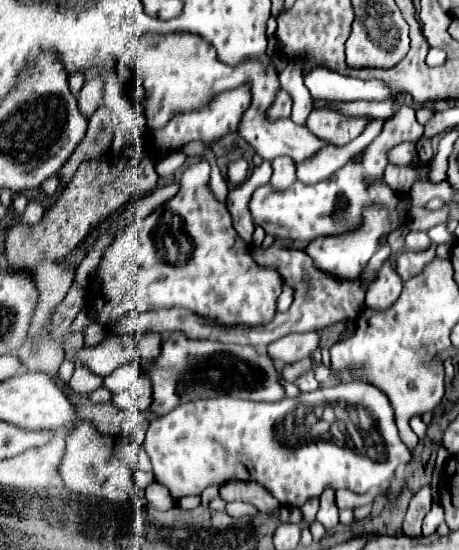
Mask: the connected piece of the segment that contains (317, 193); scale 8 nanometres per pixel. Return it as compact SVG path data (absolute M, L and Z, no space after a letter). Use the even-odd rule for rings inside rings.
M401 105L395 117L385 121L385 127L381 135L375 137L375 141L363 151L363 161L353 163L349 161L343 169L339 169L335 175L331 175L327 181L315 183L315 185L303 185L301 181L295 181L285 191L275 191L271 185L259 187L251 201L249 209L253 215L253 223L263 227L265 233L273 237L283 237L291 241L311 241L323 235L337 235L351 231L361 221L361 209L365 205L377 203L395 207L397 195L389 189L387 183L383 183L383 171L387 167L387 151L393 145L405 143L405 141L419 141L423 137L423 125L415 119L415 109L409 105ZM371 179L373 183L367 185L365 181ZM279 207L279 213L277 213Z

